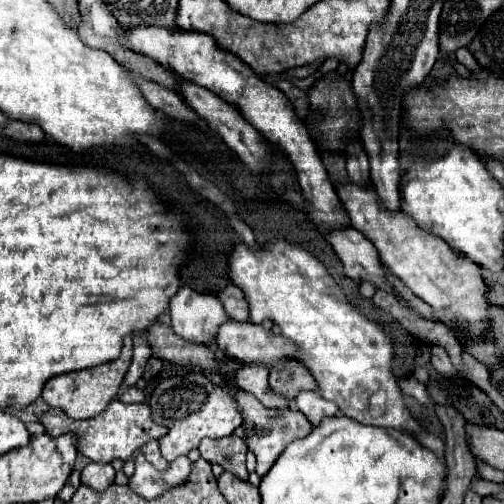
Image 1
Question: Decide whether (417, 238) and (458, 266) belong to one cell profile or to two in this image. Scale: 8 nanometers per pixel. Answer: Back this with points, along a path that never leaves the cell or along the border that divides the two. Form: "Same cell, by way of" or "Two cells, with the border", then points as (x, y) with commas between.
Same cell, by way of (424, 252), (443, 254)

